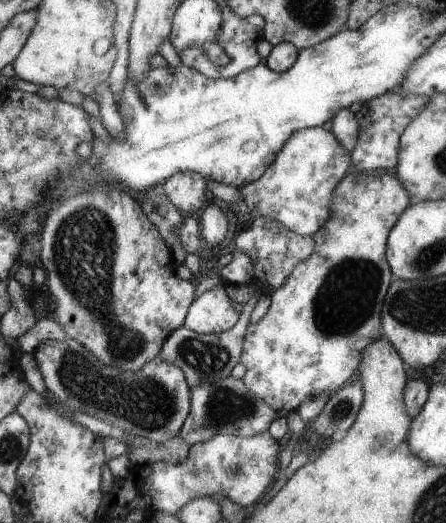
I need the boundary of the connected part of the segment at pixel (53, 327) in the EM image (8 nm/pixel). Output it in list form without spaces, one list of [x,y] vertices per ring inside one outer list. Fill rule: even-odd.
[[[47,318],[38,320],[32,328],[28,328],[22,335],[16,335],[20,352],[29,358],[34,354],[34,350],[44,342],[66,340],[67,334],[63,326]]]

